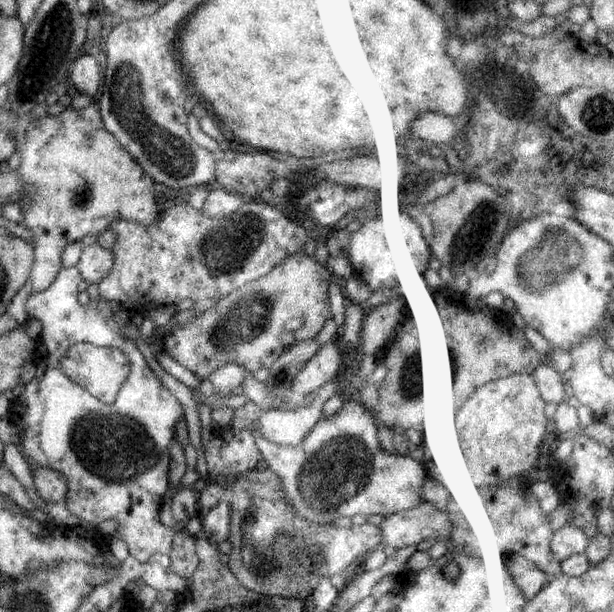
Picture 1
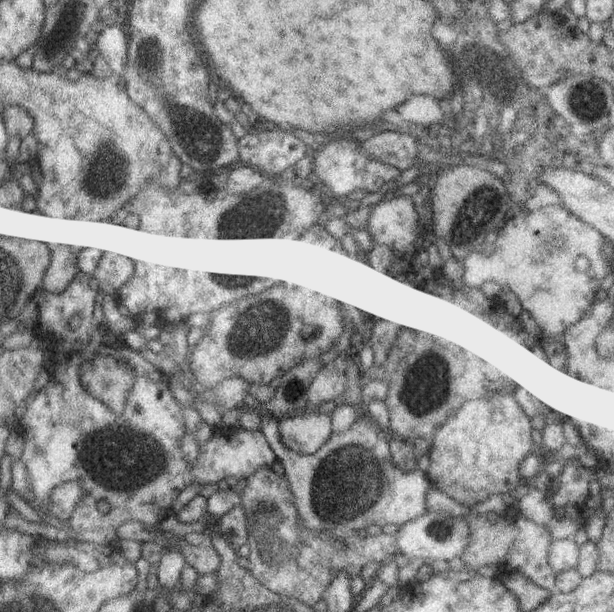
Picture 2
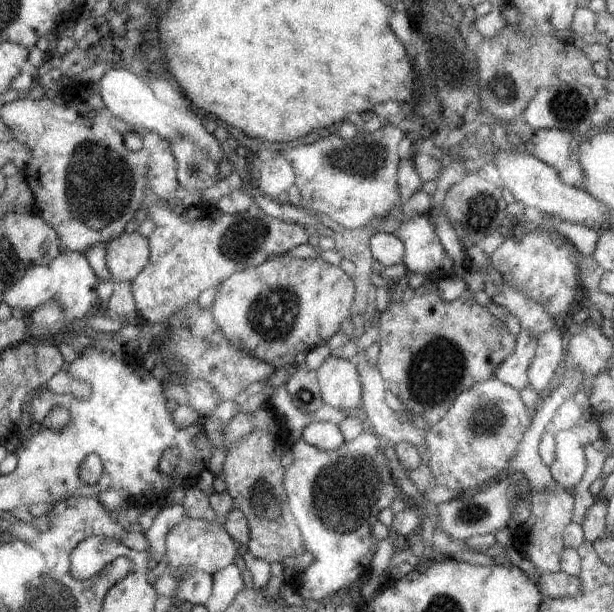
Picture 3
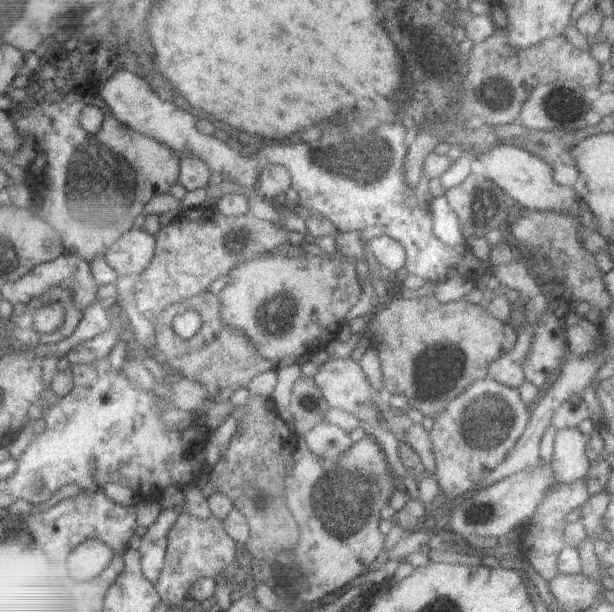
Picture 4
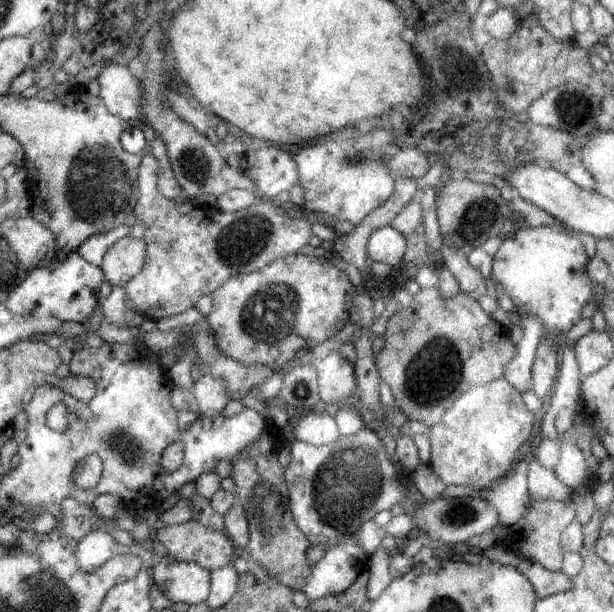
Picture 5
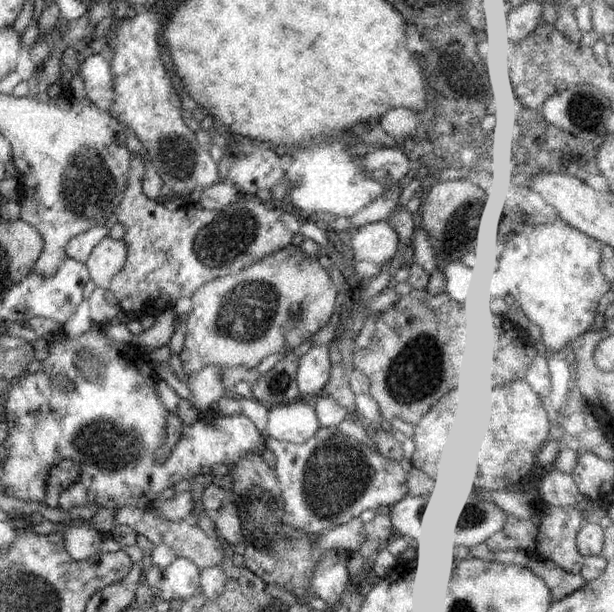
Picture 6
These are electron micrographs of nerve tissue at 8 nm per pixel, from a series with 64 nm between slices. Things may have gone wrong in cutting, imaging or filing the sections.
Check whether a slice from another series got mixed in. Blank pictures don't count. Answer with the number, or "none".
none

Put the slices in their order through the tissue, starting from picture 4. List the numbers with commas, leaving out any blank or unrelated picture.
4, 3, 5, 6, 2, 1

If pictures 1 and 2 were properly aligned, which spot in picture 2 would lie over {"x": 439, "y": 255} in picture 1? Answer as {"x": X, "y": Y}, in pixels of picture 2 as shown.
{"x": 438, "y": 238}

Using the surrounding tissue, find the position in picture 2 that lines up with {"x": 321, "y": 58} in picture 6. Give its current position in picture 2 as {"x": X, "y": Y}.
{"x": 340, "y": 42}

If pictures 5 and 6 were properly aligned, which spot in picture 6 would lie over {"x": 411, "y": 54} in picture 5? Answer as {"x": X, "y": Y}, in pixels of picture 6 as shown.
{"x": 399, "y": 53}

